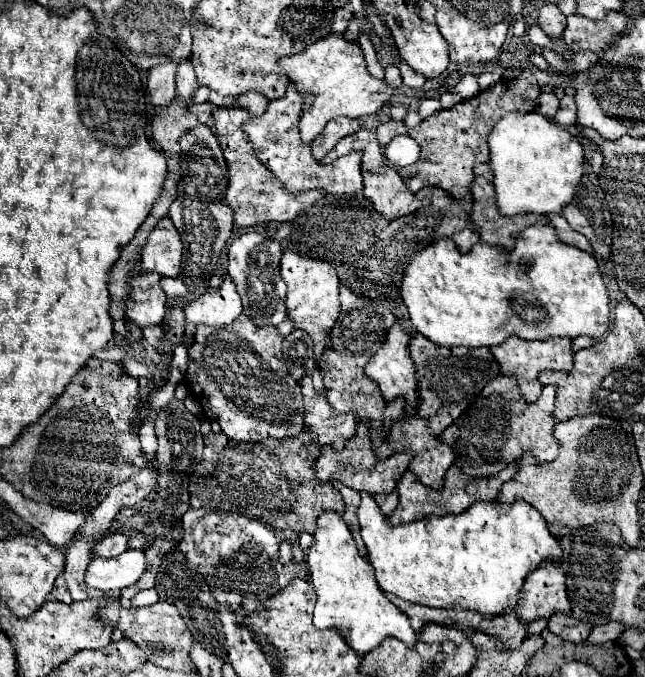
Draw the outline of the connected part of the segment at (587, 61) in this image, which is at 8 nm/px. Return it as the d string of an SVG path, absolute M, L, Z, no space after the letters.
M575 52L569 64L575 68L575 72L585 72L595 64L599 64L599 56L595 52Z

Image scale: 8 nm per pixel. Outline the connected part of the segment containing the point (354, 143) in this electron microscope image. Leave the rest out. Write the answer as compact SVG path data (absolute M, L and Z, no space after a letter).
M359 130L351 136L345 136L337 142L337 146L323 158L323 162L333 162L335 158L343 156L343 154L349 154L353 150L361 150L363 152L363 158L361 158L361 172L363 172L363 184L365 184L365 196L369 200L369 204L381 212L385 218L393 220L393 218L399 218L399 216L409 215L422 206L422 201L417 198L417 194L413 194L407 186L405 186L405 180L385 164L383 156L381 156L381 144L377 142L377 136L375 136L375 130Z

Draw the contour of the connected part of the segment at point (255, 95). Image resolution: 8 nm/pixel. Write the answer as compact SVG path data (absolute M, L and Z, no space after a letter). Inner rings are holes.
M245 92L237 98L237 106L245 106L249 108L249 112L255 116L255 114L263 114L265 112L265 106L269 104L269 98L259 94L259 92Z

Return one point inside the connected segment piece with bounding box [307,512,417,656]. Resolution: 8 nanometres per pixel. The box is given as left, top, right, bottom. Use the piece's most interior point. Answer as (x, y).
(348, 598)

